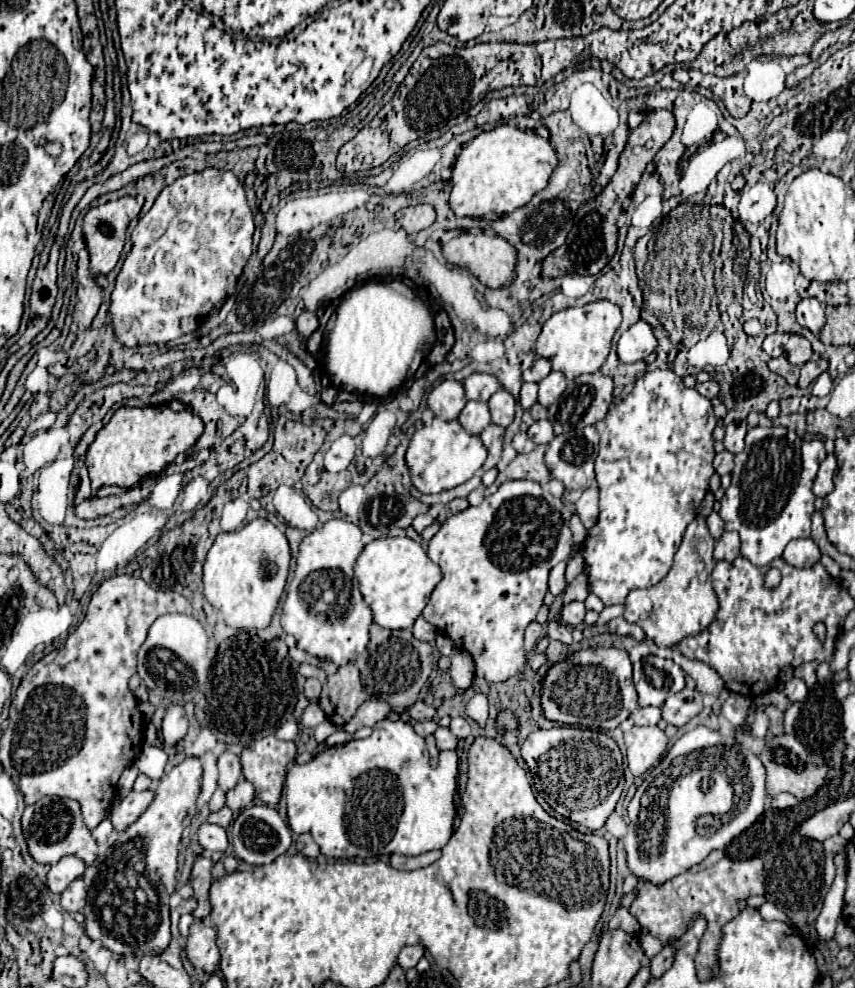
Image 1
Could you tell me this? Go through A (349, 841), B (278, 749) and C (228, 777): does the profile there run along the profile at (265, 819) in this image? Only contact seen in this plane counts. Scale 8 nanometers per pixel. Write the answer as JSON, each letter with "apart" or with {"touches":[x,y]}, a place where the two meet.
{"A":{"touches":[289,826]},"B":{"touches":[266,804]},"C":"apart"}

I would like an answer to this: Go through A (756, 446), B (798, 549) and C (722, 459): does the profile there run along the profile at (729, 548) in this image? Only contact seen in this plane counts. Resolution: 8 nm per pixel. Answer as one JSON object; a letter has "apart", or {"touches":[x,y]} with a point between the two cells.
{"A":{"touches":[739,537]},"B":"apart","C":"apart"}

